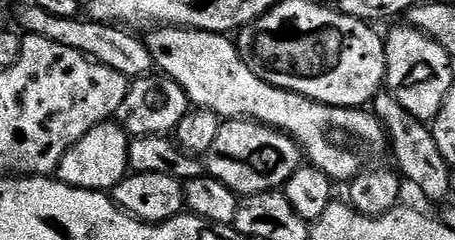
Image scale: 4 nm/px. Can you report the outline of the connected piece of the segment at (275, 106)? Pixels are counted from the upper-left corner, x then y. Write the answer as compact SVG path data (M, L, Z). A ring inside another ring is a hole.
M158 26L150 32L144 41L148 52L152 52L155 67L176 80L199 111L210 111L222 120L244 118L281 130L298 143L309 165L320 168L335 183L346 184L357 178L373 163L373 158L381 156L382 149L387 149L386 129L373 113L362 108L329 106L260 80L225 34L190 30L186 26Z

